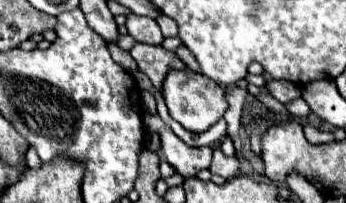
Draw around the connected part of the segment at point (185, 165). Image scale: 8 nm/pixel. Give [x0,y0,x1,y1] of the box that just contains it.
[147,116,213,178]

